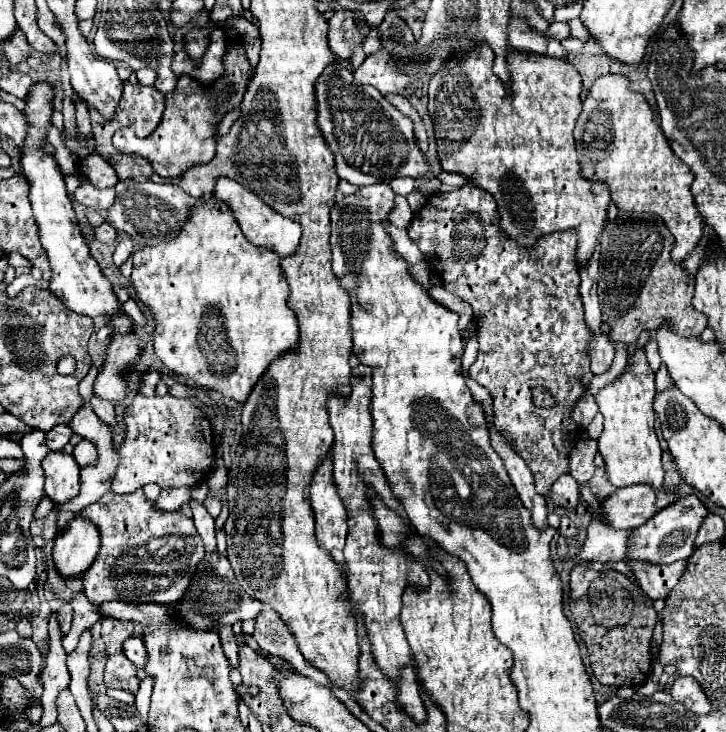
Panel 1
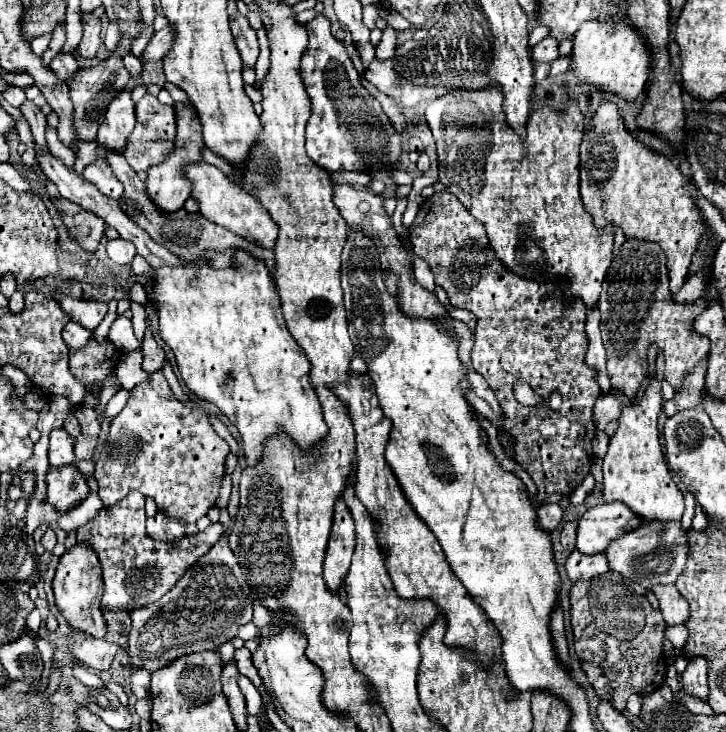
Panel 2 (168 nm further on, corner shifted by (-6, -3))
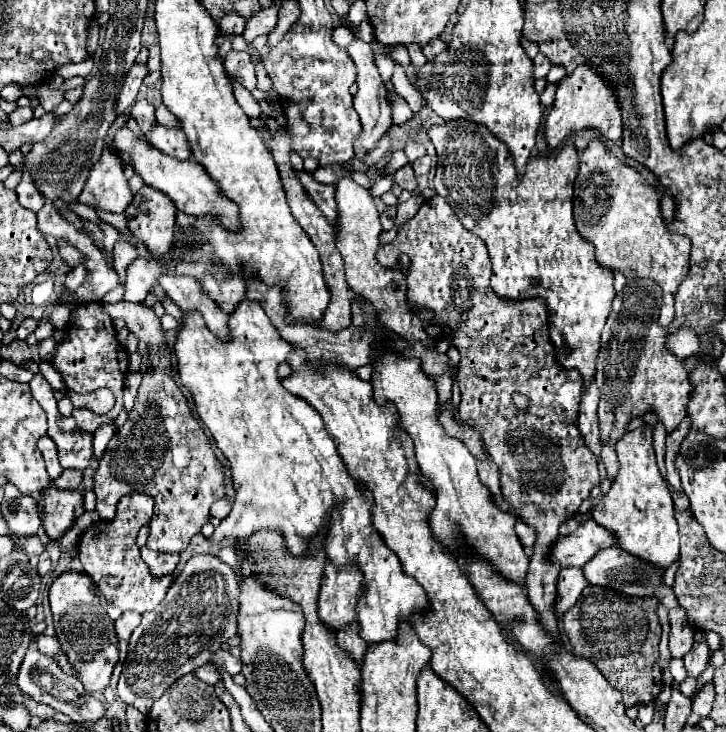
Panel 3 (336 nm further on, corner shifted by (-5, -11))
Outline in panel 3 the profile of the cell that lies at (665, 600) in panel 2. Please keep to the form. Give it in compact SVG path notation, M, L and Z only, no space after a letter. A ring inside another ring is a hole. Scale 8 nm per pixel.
M682 607L670 609L670 655L684 657L694 643L694 629L686 625L686 611Z

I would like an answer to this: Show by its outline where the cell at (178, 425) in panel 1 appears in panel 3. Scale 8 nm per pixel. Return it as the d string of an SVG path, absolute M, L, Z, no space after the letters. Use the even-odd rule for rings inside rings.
M128 301L116 305L102 303L102 309L112 319L122 319L126 329L136 335L142 383L134 409L128 413L124 427L110 439L94 475L94 493L98 497L96 513L104 521L112 519L120 497L144 491L156 501L146 545L152 551L182 553L190 539L208 523L210 505L224 497L224 467L202 425L194 419L188 399L174 381L172 353L166 347L156 313L142 303Z

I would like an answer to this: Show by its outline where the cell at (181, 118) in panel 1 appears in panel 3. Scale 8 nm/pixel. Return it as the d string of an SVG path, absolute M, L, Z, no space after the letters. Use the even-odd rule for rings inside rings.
M142 187L124 211L128 229L146 245L154 259L168 255L172 249L176 225L174 213L174 203L150 187Z

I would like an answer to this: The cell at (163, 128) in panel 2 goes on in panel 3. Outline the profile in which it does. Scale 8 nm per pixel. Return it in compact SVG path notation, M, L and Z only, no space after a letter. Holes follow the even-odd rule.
M154 125L148 133L146 133L146 139L158 147L162 153L170 155L170 157L176 157L176 159L190 159L190 149L188 149L188 139L186 135L182 133L180 127L176 129L166 129L162 125Z

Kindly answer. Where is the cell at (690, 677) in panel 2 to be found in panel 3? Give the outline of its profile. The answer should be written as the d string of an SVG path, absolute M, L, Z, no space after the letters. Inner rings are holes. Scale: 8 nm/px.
M698 641L694 643L694 647L684 655L684 665L688 669L690 677L700 677L700 673L704 671L706 663L710 659L710 649L706 641Z

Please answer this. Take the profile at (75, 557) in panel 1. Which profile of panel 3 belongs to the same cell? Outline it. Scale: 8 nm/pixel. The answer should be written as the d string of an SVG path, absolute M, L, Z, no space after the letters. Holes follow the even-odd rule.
M68 571L54 579L50 585L50 607L54 617L56 639L60 641L76 677L86 693L102 693L108 687L110 675L118 663L118 637L114 621L106 615L98 589L86 573Z

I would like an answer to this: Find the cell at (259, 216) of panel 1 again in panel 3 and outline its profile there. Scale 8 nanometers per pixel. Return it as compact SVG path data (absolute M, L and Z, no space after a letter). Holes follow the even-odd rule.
M128 127L118 129L114 139L108 143L108 147L112 151L116 151L122 167L132 165L134 173L144 181L144 185L162 191L166 197L172 199L176 209L180 209L188 215L194 215L194 217L198 217L202 213L218 215L222 219L224 227L230 231L236 231L240 227L238 207L234 203L230 203L230 199L222 199L222 195L218 193L218 187L214 185L214 179L210 179L210 175L204 171L204 167L198 165L194 159L178 161L174 157L168 157L162 151L158 151L154 145L150 145L144 135L132 133Z

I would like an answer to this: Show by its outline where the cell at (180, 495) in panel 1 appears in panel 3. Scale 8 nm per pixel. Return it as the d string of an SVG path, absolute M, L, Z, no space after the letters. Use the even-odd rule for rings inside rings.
M142 547L142 561L148 565L150 575L154 575L154 579L160 579L176 571L180 563L180 555L178 553L158 553L148 547Z

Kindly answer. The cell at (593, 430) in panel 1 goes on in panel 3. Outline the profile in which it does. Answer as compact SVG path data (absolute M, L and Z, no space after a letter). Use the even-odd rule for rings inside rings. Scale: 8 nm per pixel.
M644 279L628 281L624 291L616 295L612 313L602 333L602 349L594 381L600 389L598 417L602 461L608 469L610 481L614 481L618 473L616 443L626 433L626 425L634 417L654 413L658 421L666 427L666 433L672 433L686 417L686 403L692 391L690 375L684 371L682 359L664 351L666 329L658 327L658 315L652 311L652 303L662 303L662 291L658 285Z

